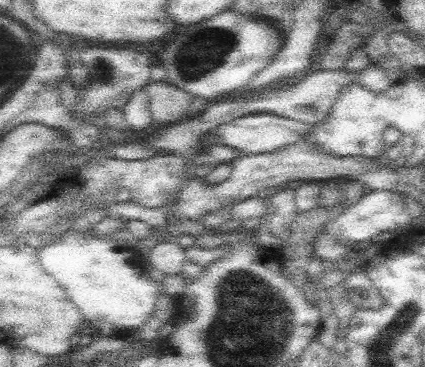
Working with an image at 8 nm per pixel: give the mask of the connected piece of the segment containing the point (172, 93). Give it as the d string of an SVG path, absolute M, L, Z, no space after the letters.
M166 79L147 84L149 91L149 109L153 119L163 125L181 122L188 119L189 107L193 97L191 93L183 91L181 87L169 83Z

